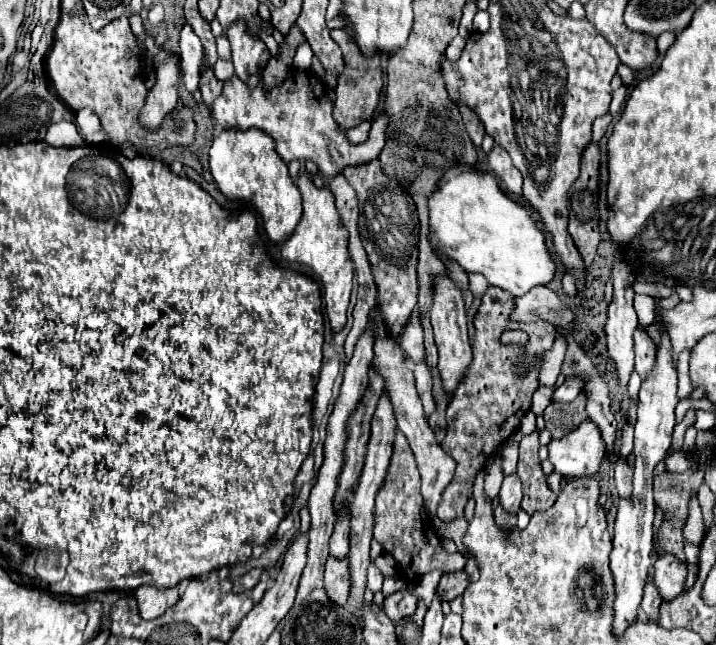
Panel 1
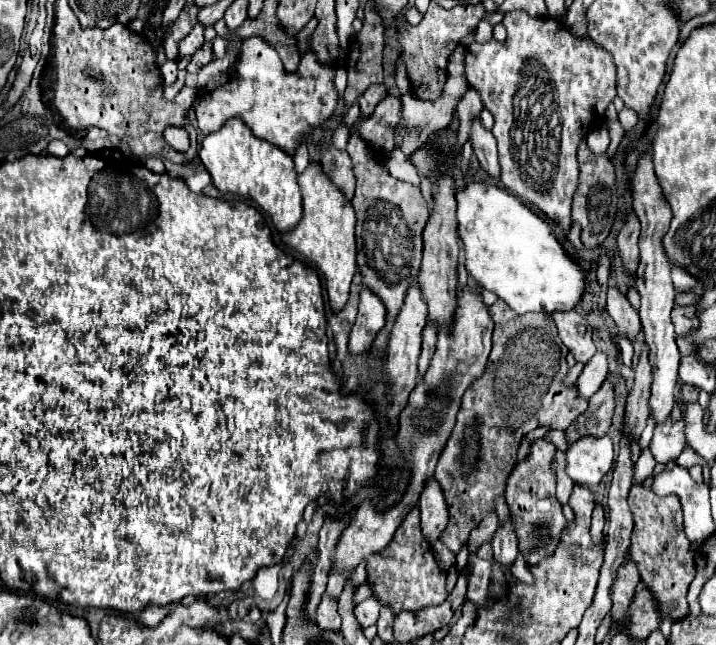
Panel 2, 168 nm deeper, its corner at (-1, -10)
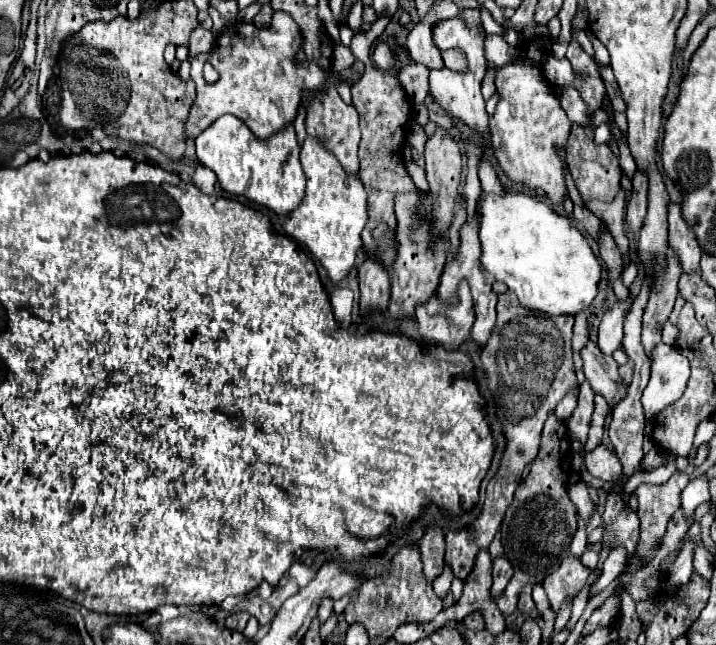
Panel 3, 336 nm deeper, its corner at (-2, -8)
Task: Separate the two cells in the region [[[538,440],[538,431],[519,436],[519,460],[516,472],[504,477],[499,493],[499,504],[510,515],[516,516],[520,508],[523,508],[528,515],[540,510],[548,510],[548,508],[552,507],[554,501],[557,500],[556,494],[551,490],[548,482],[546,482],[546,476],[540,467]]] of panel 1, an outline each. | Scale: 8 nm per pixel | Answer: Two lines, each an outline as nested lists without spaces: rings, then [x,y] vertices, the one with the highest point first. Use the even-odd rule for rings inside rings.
[[[538,431],[519,436],[519,460],[516,474],[520,476],[523,484],[521,508],[528,515],[540,510],[548,510],[557,500],[556,494],[546,482],[546,476],[540,467],[538,440]]]
[[[516,472],[504,477],[499,497],[499,504],[502,505],[506,513],[516,516],[523,499],[522,480]]]

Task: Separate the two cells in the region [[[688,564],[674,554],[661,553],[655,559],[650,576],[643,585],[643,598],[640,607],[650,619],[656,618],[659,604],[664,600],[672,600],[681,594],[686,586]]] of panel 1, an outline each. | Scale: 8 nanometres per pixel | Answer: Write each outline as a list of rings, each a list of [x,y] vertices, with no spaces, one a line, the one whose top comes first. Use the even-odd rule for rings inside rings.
[[[661,553],[660,557],[655,559],[650,576],[661,593],[662,601],[672,600],[679,596],[686,586],[688,564],[674,554]]]
[[[646,577],[646,583],[643,585],[643,598],[640,603],[640,607],[643,608],[646,616],[650,619],[656,618],[656,613],[659,612],[659,604],[662,602],[661,593],[658,592],[653,577]]]

